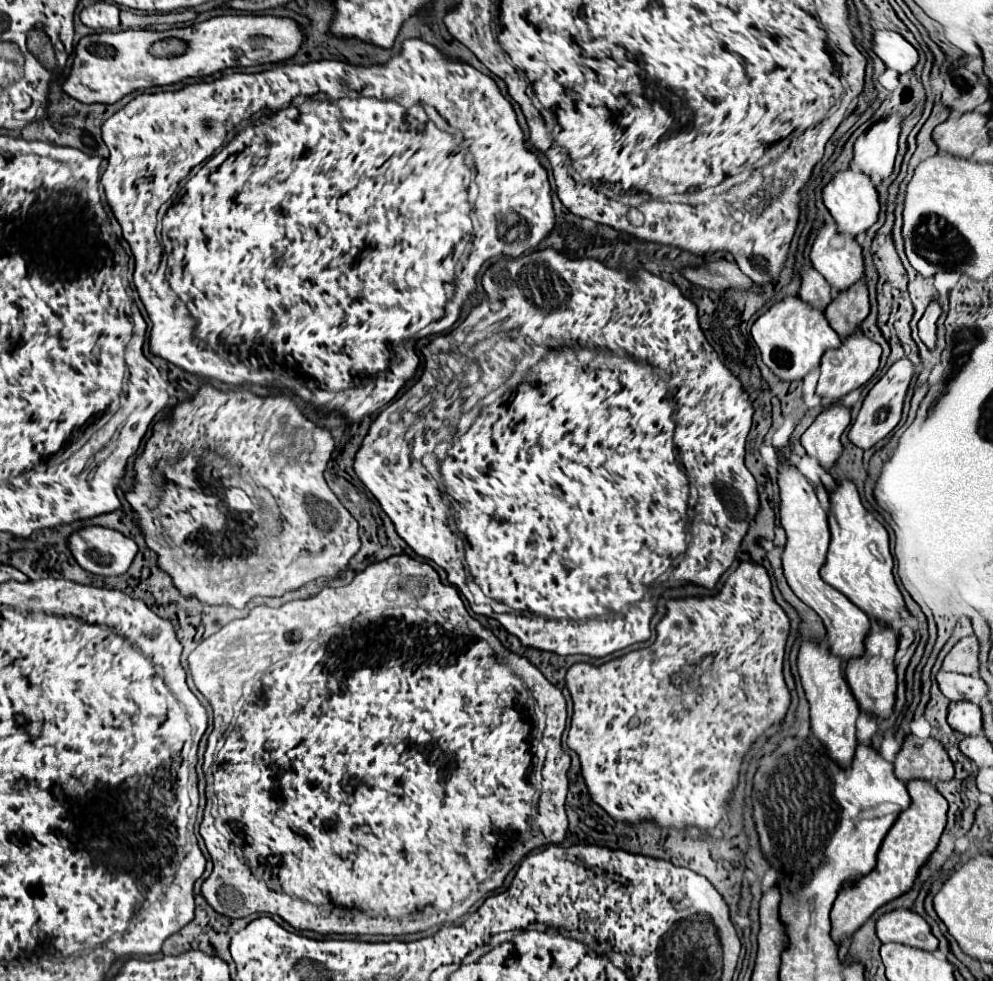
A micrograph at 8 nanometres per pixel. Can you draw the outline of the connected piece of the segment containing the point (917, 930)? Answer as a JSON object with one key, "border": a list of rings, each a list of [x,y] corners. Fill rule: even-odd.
{"border":[[[894,910],[884,914],[876,922],[876,934],[882,944],[898,942],[928,952],[938,948],[938,938],[932,934],[928,922],[910,910]]]}

